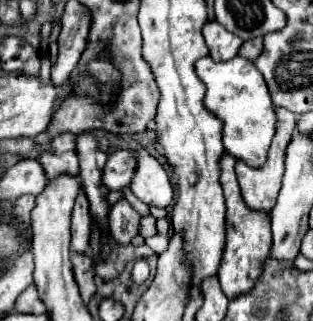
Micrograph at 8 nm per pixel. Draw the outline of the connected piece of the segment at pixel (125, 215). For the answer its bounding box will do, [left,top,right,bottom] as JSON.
[109,199,141,245]

